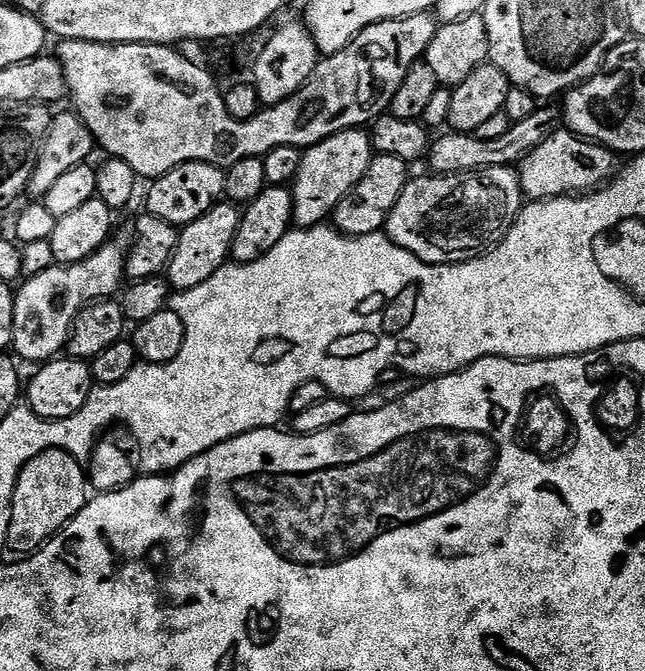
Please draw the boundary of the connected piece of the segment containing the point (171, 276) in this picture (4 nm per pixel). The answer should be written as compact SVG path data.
M221 202L214 205L202 218L183 225L172 261L166 269L166 279L175 291L185 292L194 286L202 286L206 278L210 278L218 269L229 263L234 234L240 225L241 215L241 209L237 205Z

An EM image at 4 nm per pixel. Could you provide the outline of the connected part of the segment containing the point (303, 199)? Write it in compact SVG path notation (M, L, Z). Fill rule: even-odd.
M349 128L303 149L303 153L302 166L298 166L296 179L290 185L294 202L292 222L297 229L319 228L327 216L329 219L335 213L338 202L367 176L374 155L372 137L367 131Z

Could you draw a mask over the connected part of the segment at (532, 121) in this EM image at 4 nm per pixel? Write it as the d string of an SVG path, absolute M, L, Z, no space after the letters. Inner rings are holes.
M538 106L534 110L534 114L530 114L530 118L526 118L526 122L518 122L517 124L512 124L510 126L510 130L506 130L506 134L500 135L499 138L490 138L489 140L480 140L479 138L476 137L475 134L469 134L467 132L454 132L451 130L445 131L443 134L445 136L440 136L431 141L430 144L430 157L432 156L432 168L431 171L435 173L435 175L438 176L453 176L454 174L458 174L459 172L477 172L478 170L482 170L483 168L506 168L509 166L516 166L519 165L519 162L523 156L528 156L530 154L530 150L534 150L534 146L538 146L542 142L546 142L546 138L550 138L550 134L554 134L558 130L558 125L561 123L562 116L559 111L556 112L552 108L544 108L544 106Z

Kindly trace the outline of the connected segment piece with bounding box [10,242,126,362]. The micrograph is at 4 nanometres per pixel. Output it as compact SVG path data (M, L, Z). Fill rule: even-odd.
M109 242L82 262L54 266L50 270L42 270L42 274L27 277L14 292L11 351L21 361L47 362L59 357L68 347L68 338L80 311L90 304L115 297L121 291L126 280L125 259L125 245Z

